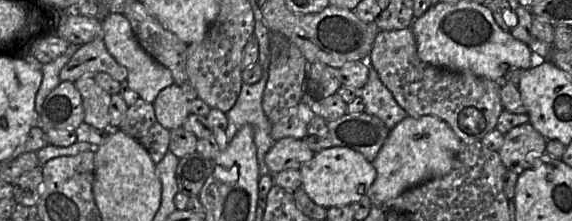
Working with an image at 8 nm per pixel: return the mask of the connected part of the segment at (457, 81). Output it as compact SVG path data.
M410 27L379 31L368 55L369 67L376 70L382 83L409 116L437 117L446 122L465 143L480 141L496 129L498 118L504 110L500 98L502 82L422 61L417 54L416 40Z

